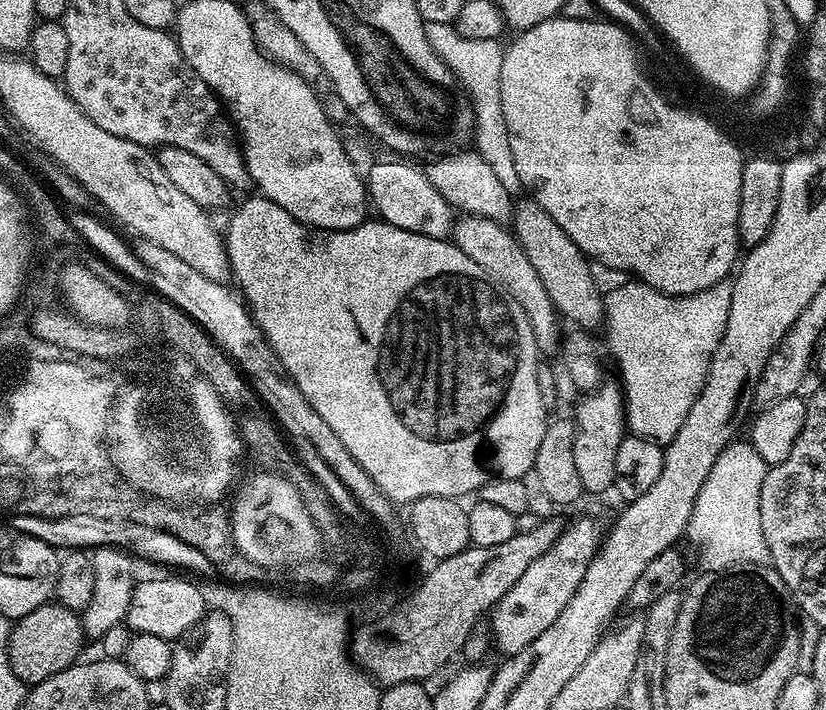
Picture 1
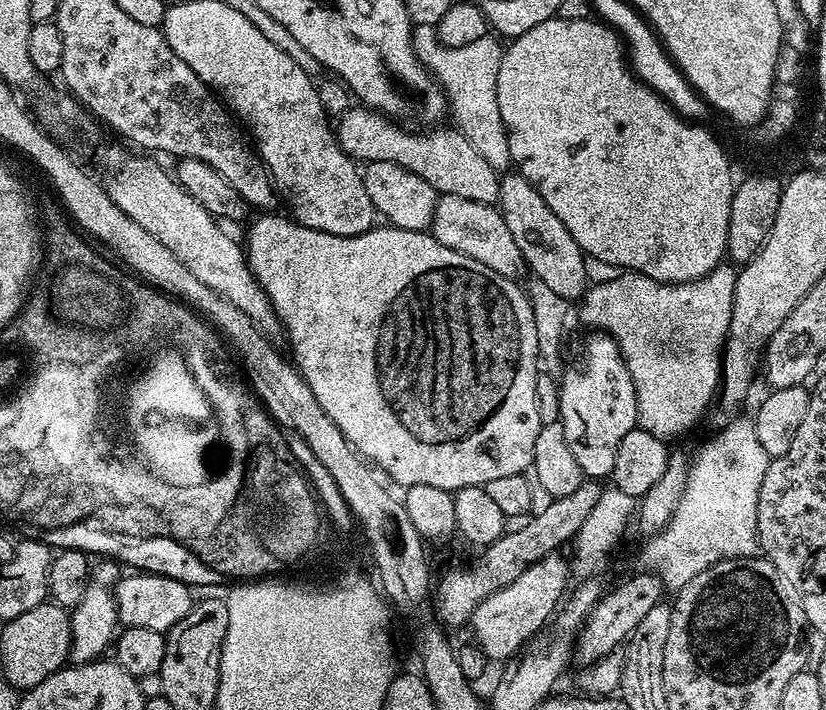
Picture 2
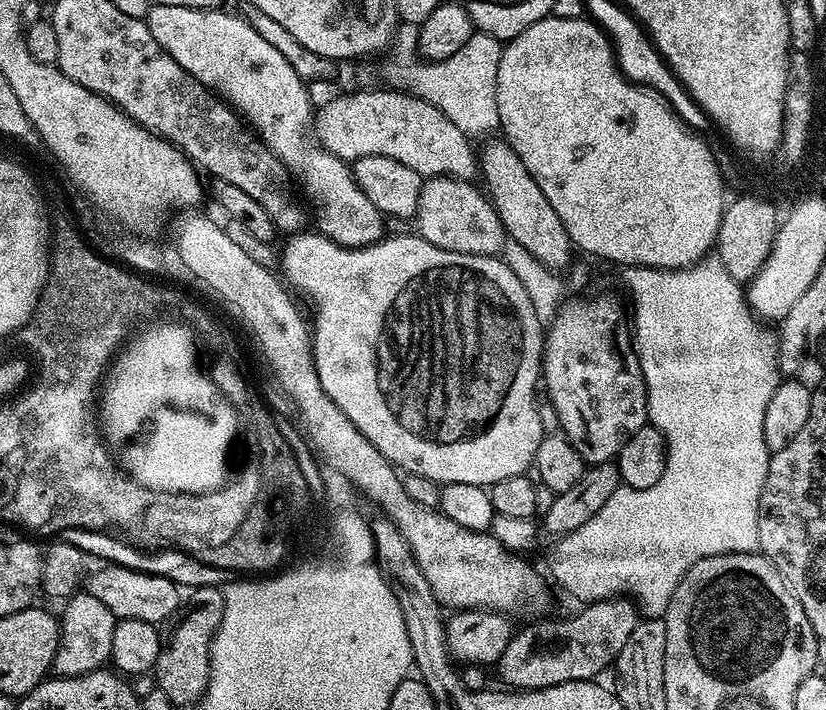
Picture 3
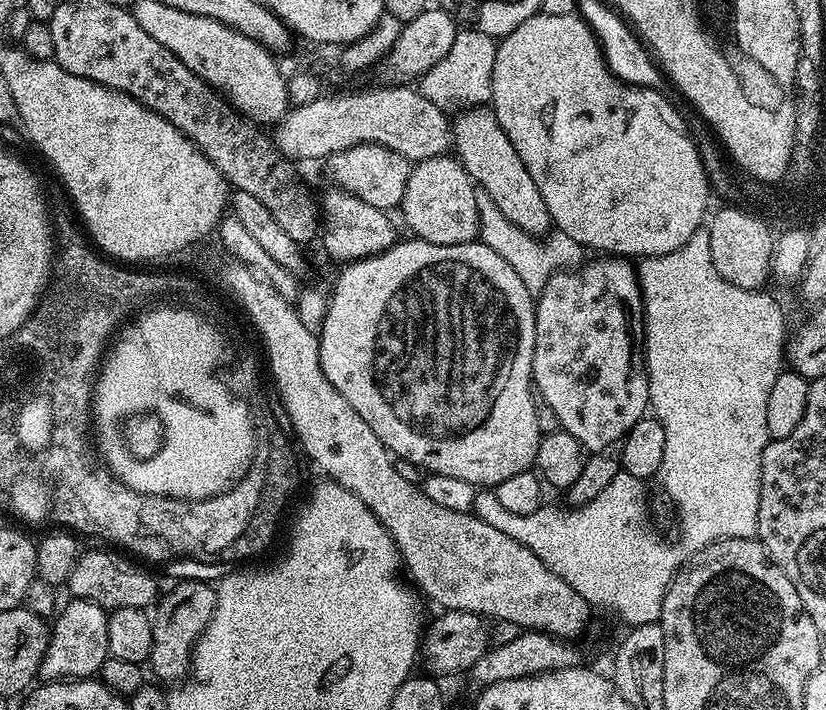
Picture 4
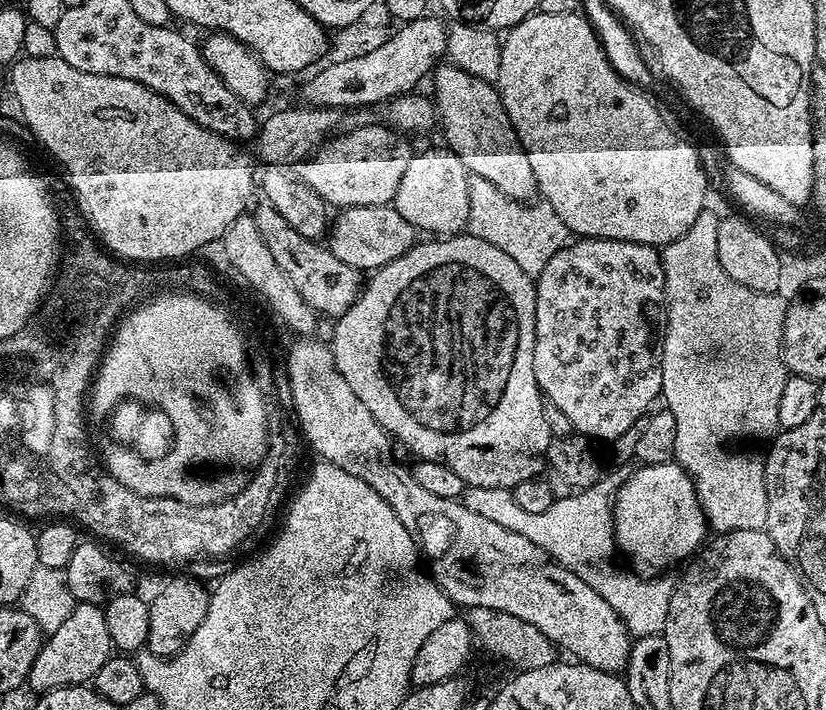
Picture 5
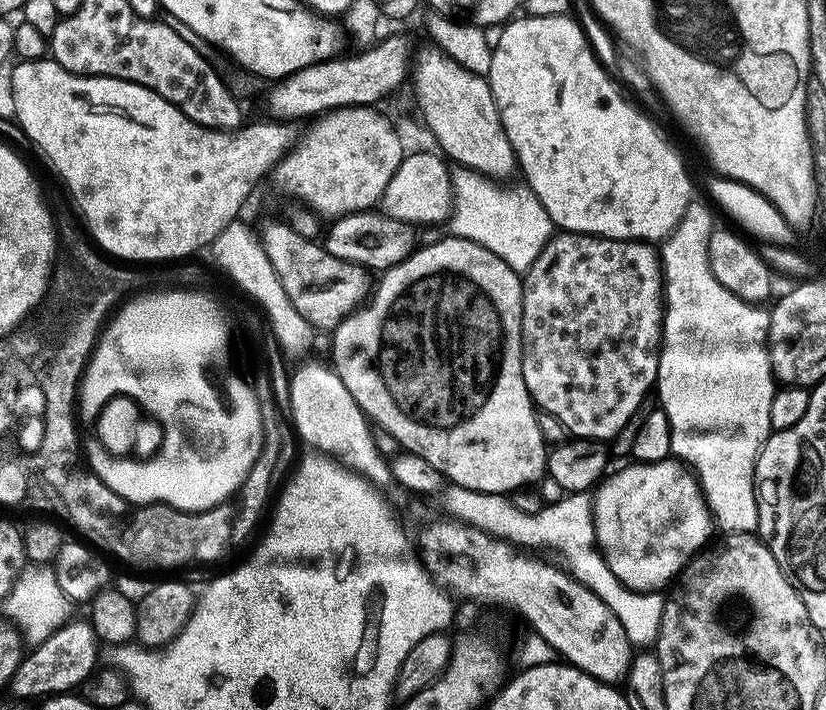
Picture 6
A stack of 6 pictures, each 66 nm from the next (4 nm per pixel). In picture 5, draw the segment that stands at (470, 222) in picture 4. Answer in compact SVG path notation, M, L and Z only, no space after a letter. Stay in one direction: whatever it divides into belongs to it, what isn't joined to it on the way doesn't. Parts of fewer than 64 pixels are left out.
M439 146L440 148L432 148L429 152L420 152L417 154L409 155L408 161L406 162L406 170L402 170L402 178L398 182L398 186L396 187L396 195L394 197L394 207L398 214L402 214L402 218L406 218L406 222L410 222L416 229L418 229L421 233L424 232L432 232L428 234L435 234L440 238L447 238L453 234L459 233L461 229L465 227L466 217L468 215L468 176L464 171L464 167L462 166L462 162L459 158L456 157L453 152L449 152L447 147Z

